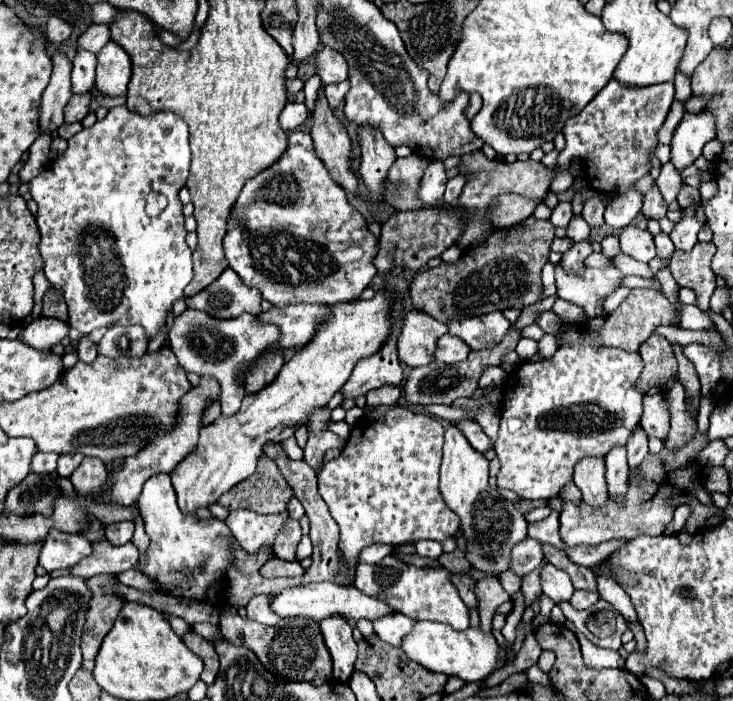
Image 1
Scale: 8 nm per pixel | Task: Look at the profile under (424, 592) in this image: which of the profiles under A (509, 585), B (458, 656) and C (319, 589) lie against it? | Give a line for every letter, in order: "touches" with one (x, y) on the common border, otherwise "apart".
A: apart
B: touches (443, 623)
C: touches (375, 597)

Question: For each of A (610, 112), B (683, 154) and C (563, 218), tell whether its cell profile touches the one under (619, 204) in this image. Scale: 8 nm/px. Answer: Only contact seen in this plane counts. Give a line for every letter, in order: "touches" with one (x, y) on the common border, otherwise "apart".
A: touches (623, 193)
B: apart
C: apart

